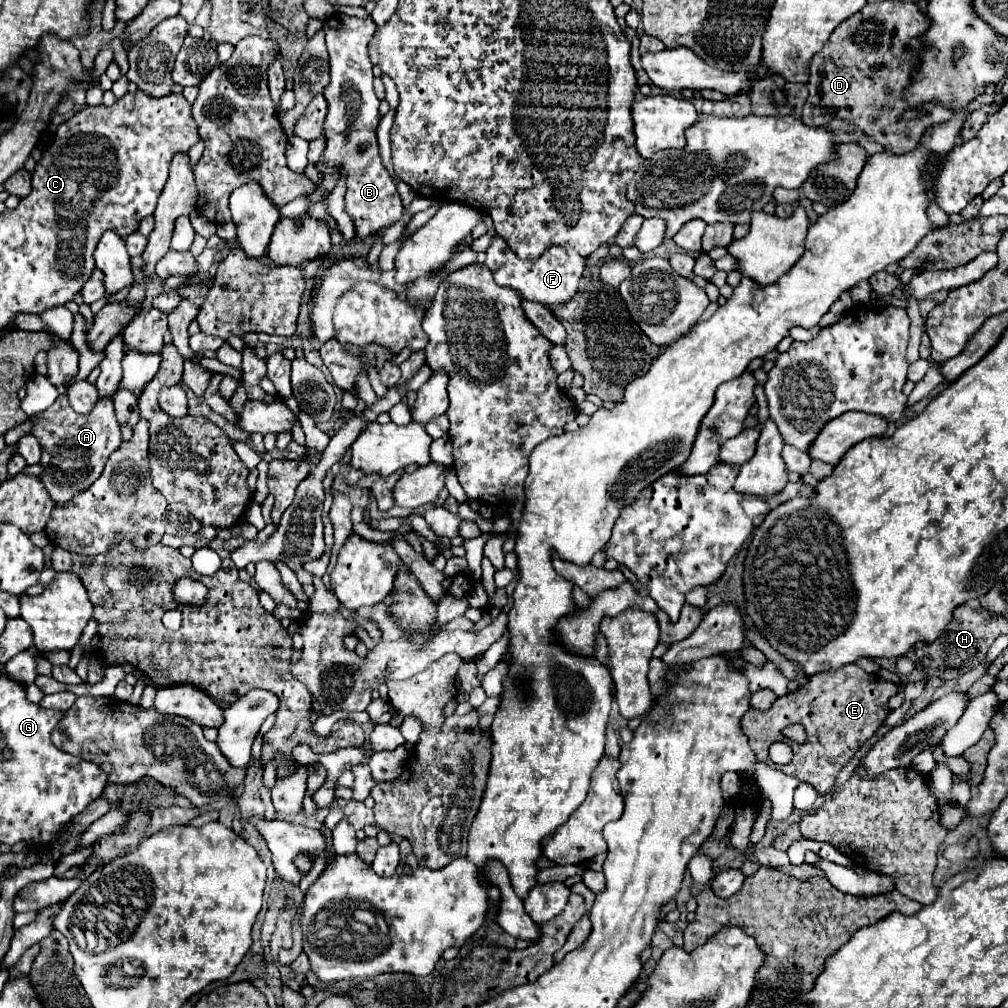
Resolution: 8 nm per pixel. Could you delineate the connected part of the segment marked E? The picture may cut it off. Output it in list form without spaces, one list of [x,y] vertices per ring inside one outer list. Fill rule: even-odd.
[[[849,663],[839,669],[811,675],[807,683],[797,691],[777,697],[767,711],[755,707],[749,709],[741,721],[741,727],[749,739],[749,745],[757,761],[763,761],[773,769],[781,769],[787,775],[805,779],[819,791],[819,795],[827,795],[835,787],[837,773],[847,765],[853,753],[865,741],[869,741],[875,735],[875,731],[883,725],[883,721],[889,715],[887,701],[895,693],[895,683],[883,679],[877,673],[865,673],[855,663]],[[791,723],[801,723],[805,727],[805,745],[787,741],[787,737],[781,733]],[[775,741],[785,741],[791,745],[793,761],[789,765],[779,767],[769,759],[769,747]]]

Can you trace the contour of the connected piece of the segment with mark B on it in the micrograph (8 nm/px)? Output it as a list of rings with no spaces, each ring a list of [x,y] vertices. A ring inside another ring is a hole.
[[[339,15],[335,25],[333,21],[325,21],[323,29],[331,61],[331,81],[323,91],[329,105],[323,129],[327,141],[323,161],[329,167],[345,171],[345,211],[355,223],[357,239],[367,239],[371,235],[377,235],[381,229],[395,225],[403,215],[403,203],[397,191],[397,183],[385,169],[377,143],[377,125],[381,115],[379,99],[373,91],[373,63],[369,59],[369,41],[377,31],[377,25],[371,17],[359,19]]]

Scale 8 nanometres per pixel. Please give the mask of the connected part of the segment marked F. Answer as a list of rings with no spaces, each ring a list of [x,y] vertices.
[[[495,235],[491,247],[487,249],[485,265],[491,269],[497,285],[519,291],[519,297],[525,301],[533,301],[533,303],[551,307],[551,305],[567,303],[569,299],[575,297],[575,293],[579,291],[579,279],[583,275],[585,259],[581,255],[567,253],[563,247],[551,247],[551,251],[545,251],[535,263],[527,263],[527,261],[517,259],[511,247],[499,235]]]

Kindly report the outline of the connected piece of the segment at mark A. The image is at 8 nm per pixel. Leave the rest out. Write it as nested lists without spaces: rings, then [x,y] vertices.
[[[59,395],[49,409],[33,415],[33,421],[35,425],[31,433],[41,445],[39,479],[43,481],[51,499],[63,507],[101,477],[105,461],[123,443],[111,399],[98,399],[91,413],[79,415],[73,411],[73,407],[69,407],[67,397]]]

